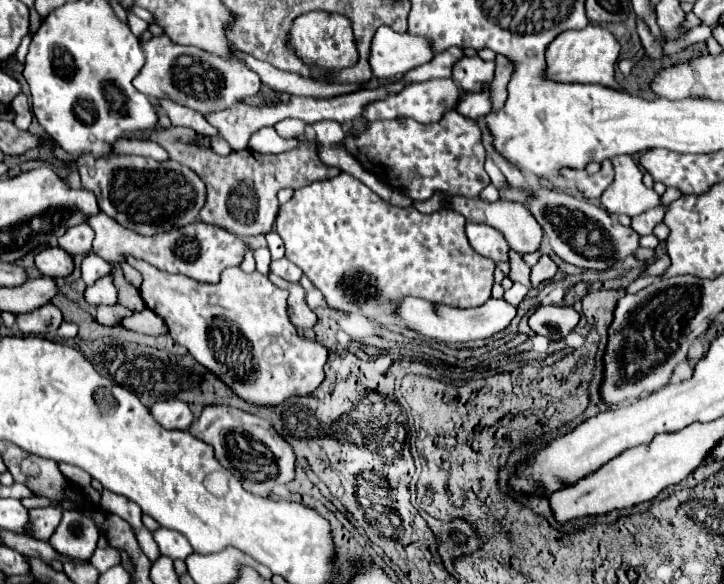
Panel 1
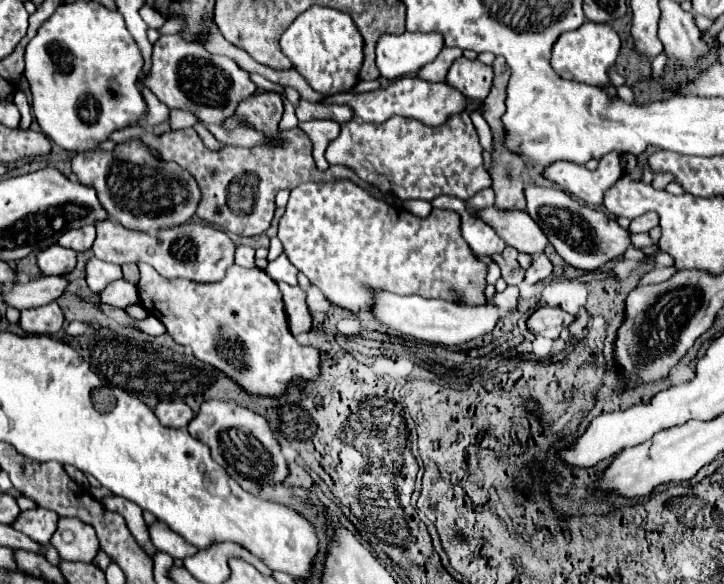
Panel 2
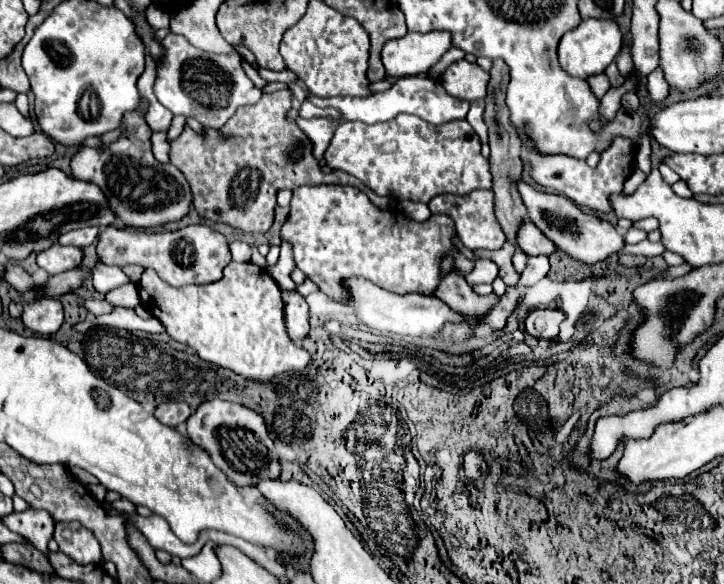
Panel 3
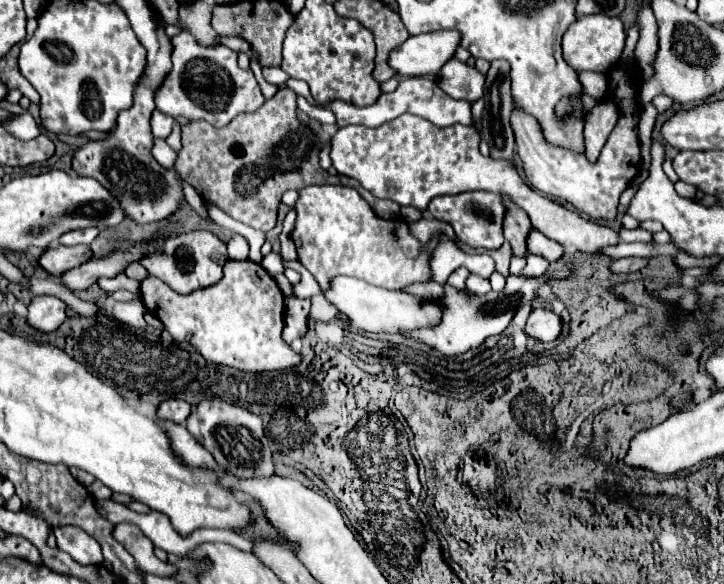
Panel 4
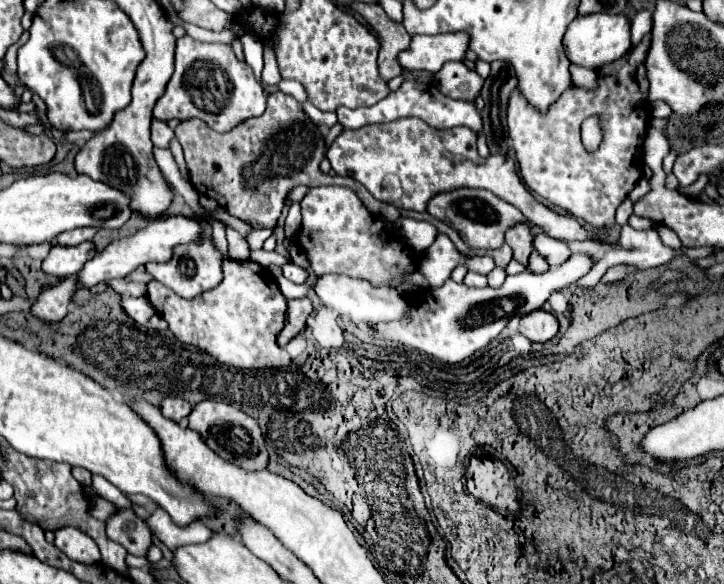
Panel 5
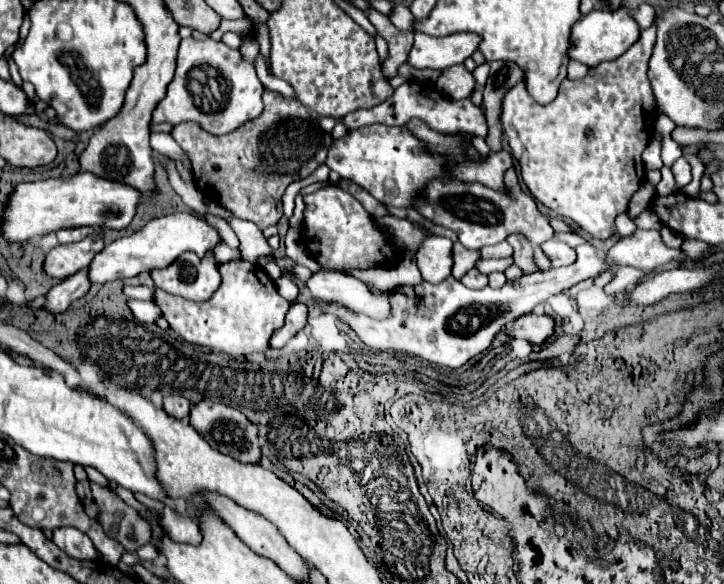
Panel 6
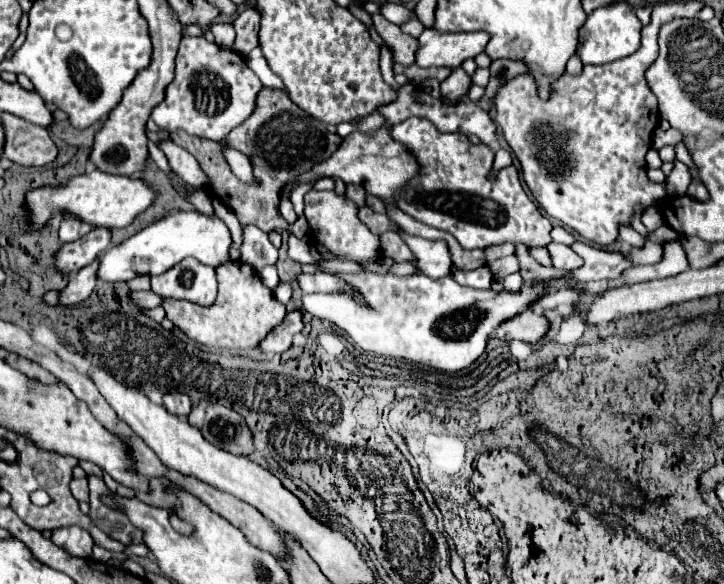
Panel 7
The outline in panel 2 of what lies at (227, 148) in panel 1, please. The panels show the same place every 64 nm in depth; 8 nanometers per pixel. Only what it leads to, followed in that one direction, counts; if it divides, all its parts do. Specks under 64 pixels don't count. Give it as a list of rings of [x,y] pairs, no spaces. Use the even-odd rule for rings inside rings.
[[[198,123],[194,125],[193,128],[198,133],[206,147],[210,148],[211,150],[220,150],[220,148],[222,148],[223,144],[218,142],[218,140],[207,130],[203,124]]]

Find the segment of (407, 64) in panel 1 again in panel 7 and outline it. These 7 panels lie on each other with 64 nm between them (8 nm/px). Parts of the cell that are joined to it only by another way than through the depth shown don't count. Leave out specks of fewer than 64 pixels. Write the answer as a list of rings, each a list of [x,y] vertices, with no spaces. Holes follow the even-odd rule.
[[[426,28],[418,38],[420,48],[416,54],[416,64],[422,68],[430,68],[430,66],[458,68],[464,60],[476,58],[480,52],[484,52],[488,40],[490,40],[488,32],[438,32],[436,28]]]

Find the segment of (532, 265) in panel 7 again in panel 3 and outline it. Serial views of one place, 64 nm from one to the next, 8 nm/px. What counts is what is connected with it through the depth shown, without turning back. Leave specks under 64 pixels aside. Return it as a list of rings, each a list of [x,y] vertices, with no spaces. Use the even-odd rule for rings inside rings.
[[[494,60],[492,68],[490,68],[490,82],[488,82],[488,92],[484,102],[486,102],[486,110],[484,110],[484,122],[488,126],[488,144],[490,144],[490,166],[492,166],[492,174],[494,174],[494,194],[496,194],[496,216],[498,222],[506,234],[506,240],[518,248],[516,244],[516,232],[522,226],[524,220],[528,220],[528,212],[524,208],[524,202],[520,200],[514,180],[520,178],[522,174],[522,160],[520,160],[520,152],[522,152],[522,142],[518,138],[518,132],[514,128],[514,124],[510,122],[510,110],[506,106],[506,86],[510,82],[508,76],[508,66],[504,60]]]

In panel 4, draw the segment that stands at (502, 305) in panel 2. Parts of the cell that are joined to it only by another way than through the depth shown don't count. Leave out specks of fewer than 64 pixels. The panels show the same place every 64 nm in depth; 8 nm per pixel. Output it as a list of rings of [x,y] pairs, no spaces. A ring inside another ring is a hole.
[[[458,268],[458,270],[454,270],[454,272],[450,274],[450,278],[448,278],[448,282],[446,282],[446,284],[450,284],[450,286],[456,286],[456,288],[462,288],[462,290],[464,290],[466,288],[465,281],[469,275],[470,272],[468,272],[466,268]],[[420,282],[420,284],[410,284],[406,288],[402,288],[408,294],[420,296],[420,298],[430,298],[430,300],[440,300],[444,296],[444,286],[436,284],[436,282]]]

